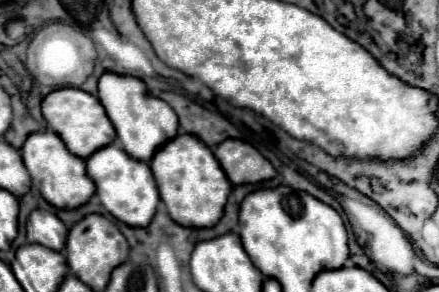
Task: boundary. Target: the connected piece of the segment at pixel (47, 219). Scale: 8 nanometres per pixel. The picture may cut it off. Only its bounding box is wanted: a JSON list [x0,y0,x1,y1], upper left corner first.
[27,208,67,250]

